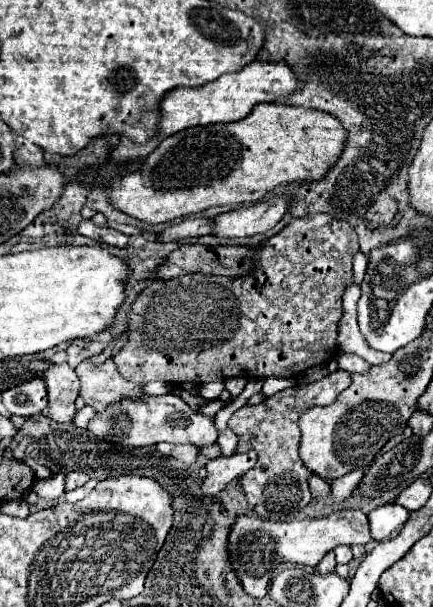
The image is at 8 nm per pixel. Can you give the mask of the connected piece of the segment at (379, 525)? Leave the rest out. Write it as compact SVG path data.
M386 504L380 506L372 512L368 512L368 522L370 522L370 534L374 540L384 540L388 538L394 530L400 530L402 524L408 520L408 510L398 504Z

